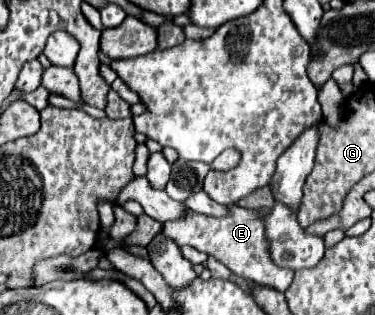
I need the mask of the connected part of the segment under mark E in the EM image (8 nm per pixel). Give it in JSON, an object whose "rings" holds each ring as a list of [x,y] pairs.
{"rings":[[[229,204],[227,210],[229,212],[221,218],[187,210],[179,220],[163,224],[163,236],[171,238],[177,246],[193,246],[199,252],[215,256],[231,272],[245,280],[271,284],[271,288],[285,292],[293,280],[293,270],[281,268],[271,260],[269,238],[265,236],[265,216],[271,212],[271,208],[243,208],[239,204]]]}

